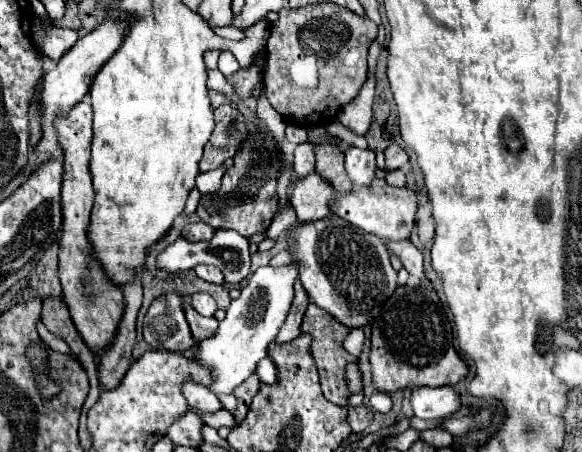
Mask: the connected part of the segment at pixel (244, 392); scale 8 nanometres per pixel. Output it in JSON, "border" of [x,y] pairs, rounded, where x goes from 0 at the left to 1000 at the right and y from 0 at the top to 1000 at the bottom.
{"border":[[[431,827],[418,850],[411,850],[411,854],[404,858],[400,876],[411,885],[411,898],[407,898],[407,907],[400,912],[400,920],[404,920],[407,938],[418,934],[421,916],[424,916],[424,903],[428,903],[428,894],[431,894],[431,881],[445,867],[445,854],[448,854],[445,836],[442,836],[438,827]]]}

